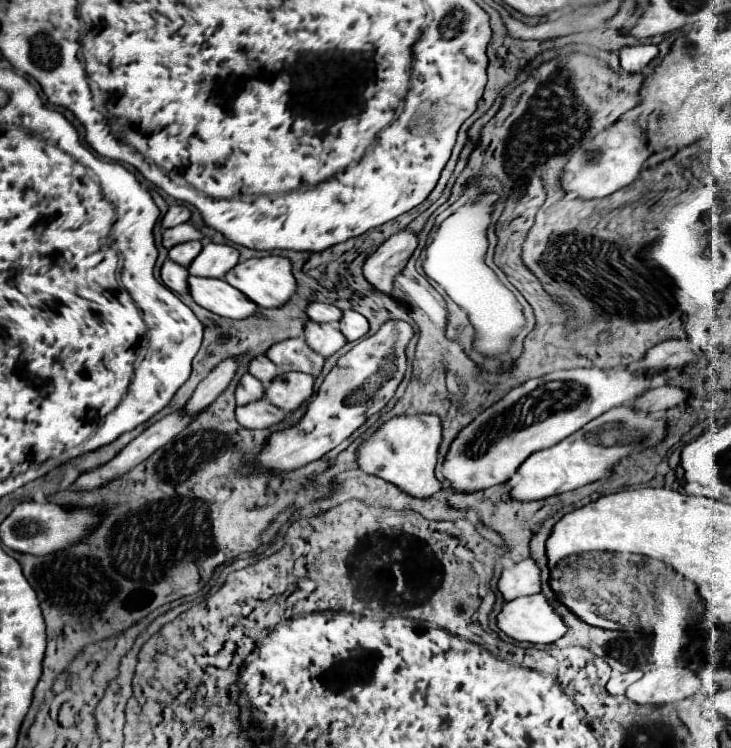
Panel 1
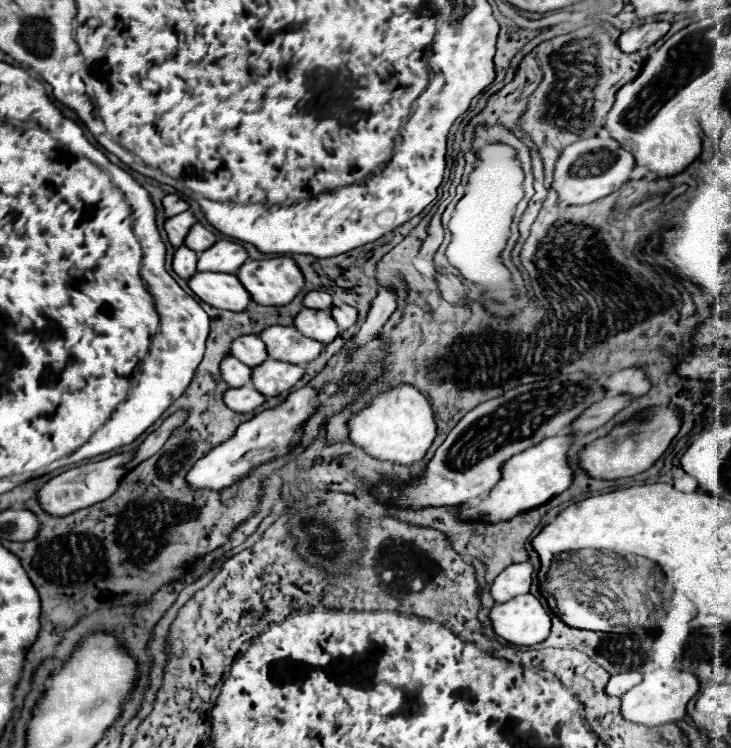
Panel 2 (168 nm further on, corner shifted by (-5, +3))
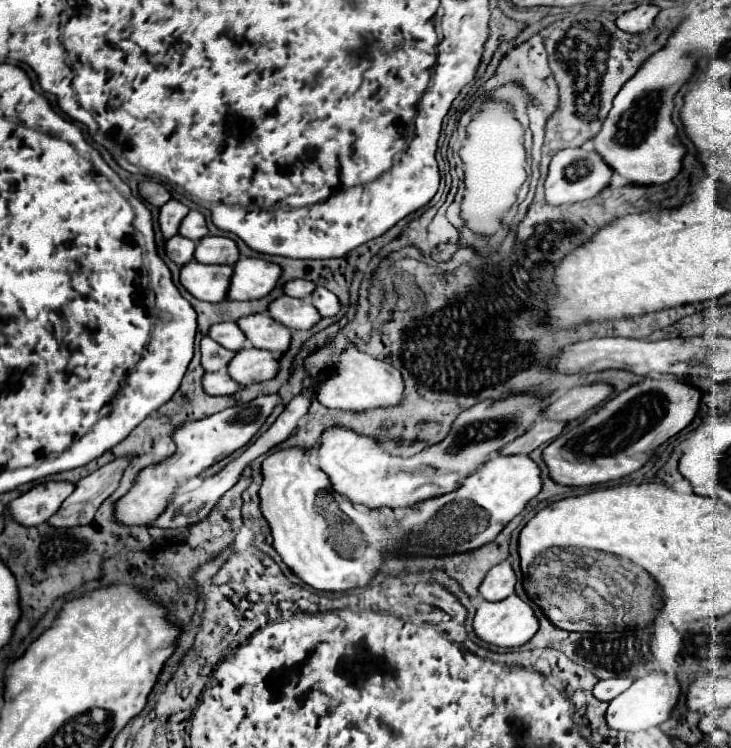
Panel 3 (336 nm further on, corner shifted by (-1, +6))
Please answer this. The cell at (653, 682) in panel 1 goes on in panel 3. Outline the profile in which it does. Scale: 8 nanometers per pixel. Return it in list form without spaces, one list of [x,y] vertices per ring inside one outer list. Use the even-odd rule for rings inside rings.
[[[654,672],[648,676],[642,676],[638,680],[634,680],[634,684],[618,694],[608,710],[606,710],[606,722],[610,728],[614,730],[626,730],[626,732],[636,732],[636,730],[646,730],[652,726],[660,726],[662,722],[666,722],[680,698],[680,682],[676,676],[672,674],[664,674],[664,672]]]

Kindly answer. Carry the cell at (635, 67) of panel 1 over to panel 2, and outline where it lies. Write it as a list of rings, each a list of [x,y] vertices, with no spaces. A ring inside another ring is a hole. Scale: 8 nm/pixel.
[[[652,21],[652,23],[644,23],[640,27],[632,27],[628,31],[624,31],[618,39],[620,49],[622,51],[638,51],[638,49],[648,49],[650,45],[654,45],[658,39],[662,39],[670,29],[668,21]]]

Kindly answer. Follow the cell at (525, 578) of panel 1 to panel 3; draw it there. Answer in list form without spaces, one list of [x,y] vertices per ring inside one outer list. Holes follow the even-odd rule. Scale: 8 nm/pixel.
[[[504,560],[486,574],[480,586],[480,594],[490,602],[498,602],[514,594],[514,586],[516,586],[516,574],[512,570],[512,564]]]

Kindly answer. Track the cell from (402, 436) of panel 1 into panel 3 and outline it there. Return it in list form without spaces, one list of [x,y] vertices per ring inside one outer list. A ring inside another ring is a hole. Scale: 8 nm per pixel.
[[[338,334],[332,344],[318,350],[316,354],[306,358],[306,368],[310,374],[314,374],[320,368],[334,368],[336,376],[328,378],[322,388],[316,392],[316,400],[320,400],[324,406],[344,412],[366,412],[374,408],[392,408],[400,404],[404,394],[404,380],[400,370],[396,370],[392,364],[382,362],[378,358],[372,358],[364,352],[360,352],[348,338]]]

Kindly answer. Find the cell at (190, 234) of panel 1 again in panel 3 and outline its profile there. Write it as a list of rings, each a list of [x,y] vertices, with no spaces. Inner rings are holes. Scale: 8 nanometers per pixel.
[[[170,200],[166,202],[162,208],[160,208],[160,230],[164,234],[164,238],[172,238],[178,234],[178,228],[180,228],[180,222],[184,220],[184,216],[188,214],[188,206],[180,204],[178,200]]]

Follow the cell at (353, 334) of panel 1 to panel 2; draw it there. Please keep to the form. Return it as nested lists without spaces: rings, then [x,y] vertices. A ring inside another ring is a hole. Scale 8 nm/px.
[[[334,305],[332,307],[332,317],[334,317],[334,321],[338,323],[338,329],[340,331],[344,331],[344,329],[348,329],[350,325],[354,325],[356,323],[356,319],[358,319],[358,311],[354,309],[354,307],[350,307],[350,305]]]

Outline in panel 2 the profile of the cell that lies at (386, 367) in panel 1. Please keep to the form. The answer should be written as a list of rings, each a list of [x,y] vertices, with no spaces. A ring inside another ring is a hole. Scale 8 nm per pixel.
[[[310,387],[296,389],[296,391],[288,393],[288,397],[280,405],[276,405],[272,409],[264,409],[264,411],[256,413],[252,419],[240,423],[240,427],[236,429],[236,433],[230,439],[212,447],[204,457],[200,457],[194,463],[194,467],[186,473],[188,487],[192,491],[224,489],[224,487],[236,483],[238,479],[242,479],[254,465],[260,465],[272,457],[284,455],[288,451],[288,447],[298,443],[298,439],[302,437],[300,427],[302,427],[304,419],[308,419],[314,413],[316,397],[318,397],[318,391],[314,391]]]

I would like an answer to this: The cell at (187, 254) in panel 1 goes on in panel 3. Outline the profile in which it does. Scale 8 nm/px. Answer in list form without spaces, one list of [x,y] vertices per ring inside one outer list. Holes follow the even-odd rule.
[[[192,210],[180,224],[180,236],[188,238],[188,240],[194,240],[194,244],[198,244],[206,234],[206,222],[204,222],[204,214],[198,212],[198,210]]]

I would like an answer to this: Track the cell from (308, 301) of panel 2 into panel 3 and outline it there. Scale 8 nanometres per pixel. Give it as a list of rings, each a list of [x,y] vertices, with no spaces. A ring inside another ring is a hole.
[[[292,280],[284,286],[284,294],[292,296],[292,298],[308,298],[312,296],[316,284],[310,280]]]

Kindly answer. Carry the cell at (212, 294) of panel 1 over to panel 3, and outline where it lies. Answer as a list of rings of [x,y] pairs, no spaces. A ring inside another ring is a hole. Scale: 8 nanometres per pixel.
[[[192,260],[180,270],[180,282],[194,298],[220,302],[228,298],[232,272],[232,266],[208,266]]]

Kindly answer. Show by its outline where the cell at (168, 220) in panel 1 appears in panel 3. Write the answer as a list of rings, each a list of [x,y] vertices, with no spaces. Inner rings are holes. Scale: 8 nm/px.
[[[144,180],[144,182],[140,182],[140,196],[144,198],[144,200],[148,200],[150,204],[154,204],[154,206],[164,206],[172,196],[170,196],[170,192],[162,186],[162,184],[158,184],[158,182],[152,182],[152,180]]]

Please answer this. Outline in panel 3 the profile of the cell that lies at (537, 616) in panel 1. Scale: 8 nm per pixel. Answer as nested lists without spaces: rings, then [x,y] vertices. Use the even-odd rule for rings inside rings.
[[[512,594],[500,602],[482,600],[474,616],[474,632],[488,644],[518,648],[538,632],[538,620],[526,602]]]

